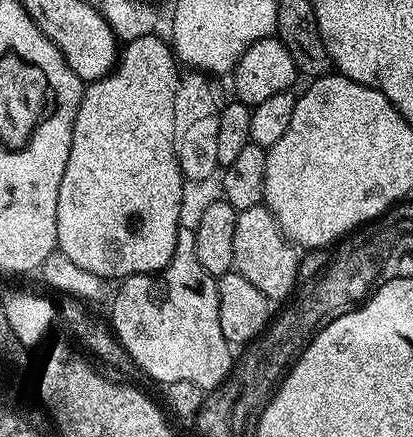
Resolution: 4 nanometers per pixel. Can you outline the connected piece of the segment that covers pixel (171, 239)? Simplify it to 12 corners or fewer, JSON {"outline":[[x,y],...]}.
{"outline":[[171,43],[85,87],[59,255],[161,272],[182,227]]}

